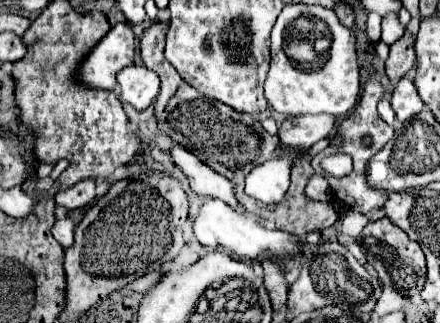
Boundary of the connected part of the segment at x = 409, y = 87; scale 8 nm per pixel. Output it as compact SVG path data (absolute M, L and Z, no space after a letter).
M409 78L399 80L399 84L395 86L393 96L391 96L391 106L393 106L399 122L409 120L423 110L423 100L419 98L419 94L415 90L413 80L409 80Z

